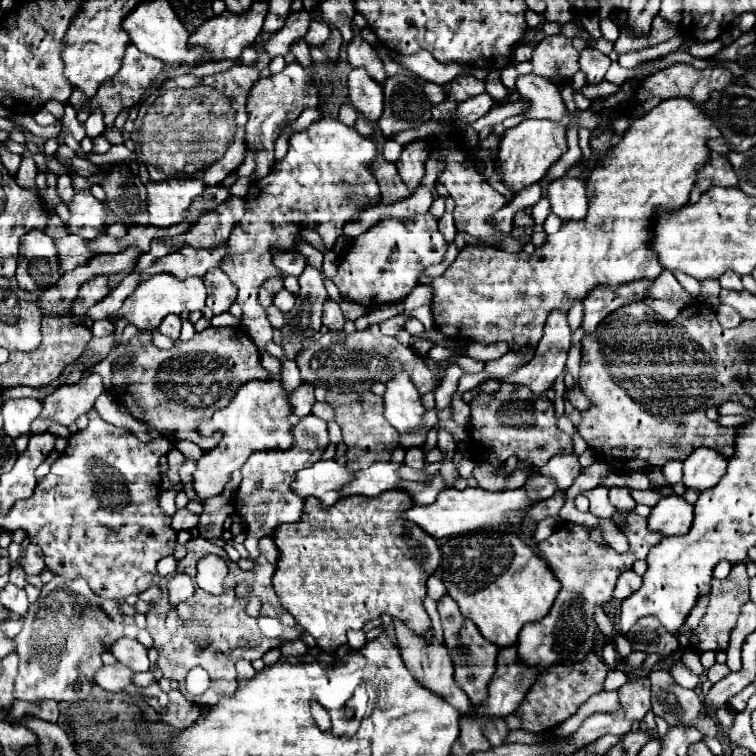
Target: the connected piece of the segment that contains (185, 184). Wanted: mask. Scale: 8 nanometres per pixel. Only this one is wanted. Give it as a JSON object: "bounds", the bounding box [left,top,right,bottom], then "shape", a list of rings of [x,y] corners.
{"bounds":[148,179,206,227],"shape":[[[166,179],[148,181],[148,201],[150,201],[150,225],[170,227],[182,223],[186,209],[196,197],[202,197],[206,183],[202,179]]]}

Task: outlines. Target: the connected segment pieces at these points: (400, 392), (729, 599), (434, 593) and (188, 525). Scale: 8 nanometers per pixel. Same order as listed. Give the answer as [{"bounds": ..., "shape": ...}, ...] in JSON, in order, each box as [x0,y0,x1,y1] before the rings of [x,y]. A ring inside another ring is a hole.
[{"bounds":[384,373,426,433],"shape":[[[398,373],[386,385],[388,385],[384,393],[386,419],[390,421],[390,425],[394,425],[398,433],[418,433],[426,409],[420,403],[420,393],[416,391],[414,383],[406,373]]]},{"bounds":[690,563,750,653],"shape":[[[737,563],[732,566],[730,575],[725,579],[714,579],[712,581],[712,591],[710,591],[710,605],[700,619],[700,625],[692,631],[690,635],[690,645],[694,651],[704,653],[704,651],[724,651],[728,647],[730,631],[736,627],[736,621],[740,617],[740,609],[744,603],[750,601],[749,597],[750,577],[747,574],[746,564]]]},{"bounds":[428,569,446,601],"shape":[[[436,569],[430,577],[428,577],[428,595],[434,599],[434,601],[438,601],[444,593],[446,593],[446,587],[444,587],[444,583],[442,583],[442,569]]]},{"bounds":[172,511,198,531],"shape":[[[176,511],[174,517],[172,517],[172,527],[174,527],[176,531],[180,531],[180,529],[190,531],[190,529],[196,527],[196,525],[198,525],[198,517],[192,515],[190,511]]]}]

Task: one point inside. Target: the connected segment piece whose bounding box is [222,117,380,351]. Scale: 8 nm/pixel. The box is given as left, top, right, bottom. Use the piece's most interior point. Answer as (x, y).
(325, 177)

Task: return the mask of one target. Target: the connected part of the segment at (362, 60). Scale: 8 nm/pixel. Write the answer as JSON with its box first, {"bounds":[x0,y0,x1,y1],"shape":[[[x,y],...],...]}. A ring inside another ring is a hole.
{"bounds":[348,23,386,83],"shape":[[[352,23],[352,33],[354,33],[354,39],[348,45],[348,61],[350,61],[350,65],[352,67],[364,67],[370,73],[370,77],[376,79],[378,83],[386,81],[382,61],[378,59],[372,45],[364,43],[364,39],[360,37],[360,27],[356,27],[354,23]]]}

